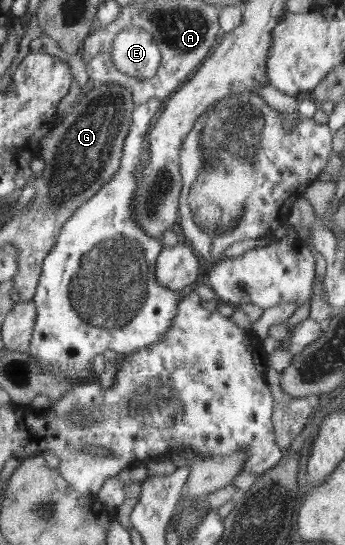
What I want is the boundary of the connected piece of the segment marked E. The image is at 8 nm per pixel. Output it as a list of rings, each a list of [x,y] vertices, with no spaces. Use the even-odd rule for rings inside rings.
[[[129,27],[114,41],[113,61],[126,75],[141,80],[153,79],[162,64],[162,51],[153,34]]]

